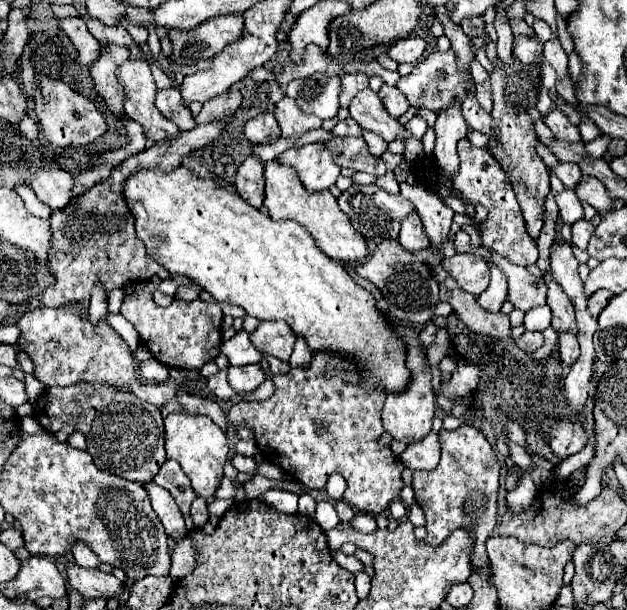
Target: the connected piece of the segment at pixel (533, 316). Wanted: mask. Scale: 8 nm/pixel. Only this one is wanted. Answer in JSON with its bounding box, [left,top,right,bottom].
[525,306,551,332]

